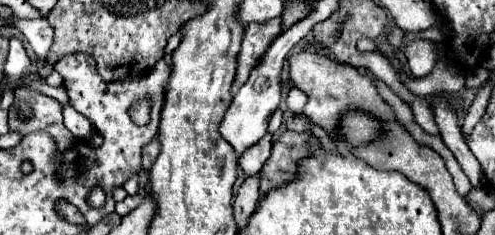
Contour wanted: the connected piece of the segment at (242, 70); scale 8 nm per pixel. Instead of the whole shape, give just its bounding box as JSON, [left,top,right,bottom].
[235,17,281,83]

